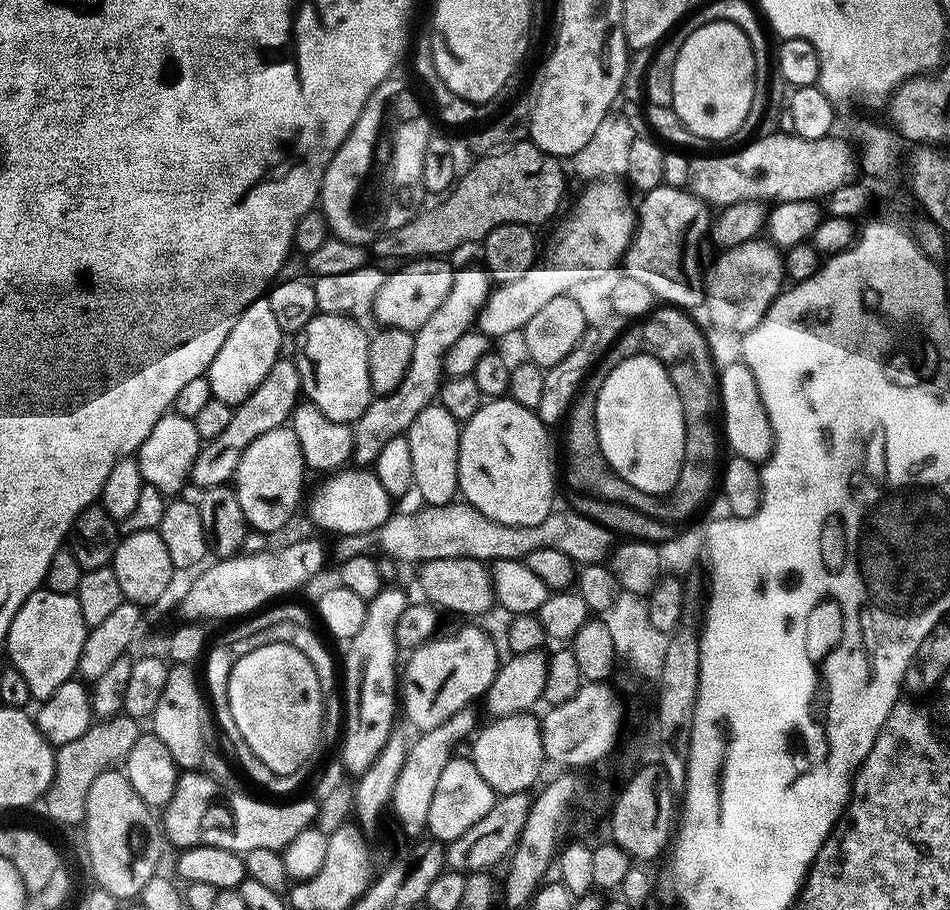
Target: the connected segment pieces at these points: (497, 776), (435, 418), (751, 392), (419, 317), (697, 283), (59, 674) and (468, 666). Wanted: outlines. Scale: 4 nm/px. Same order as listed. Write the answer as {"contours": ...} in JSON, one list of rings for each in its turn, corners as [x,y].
{"contours":[[[[531,711],[514,712],[509,716],[495,717],[479,729],[471,741],[470,759],[478,774],[486,778],[492,791],[500,796],[509,796],[515,792],[528,792],[531,784],[540,776],[546,765],[544,754],[544,733],[539,719],[532,717]]],[[[438,402],[430,403],[418,418],[408,427],[410,459],[414,462],[415,495],[420,495],[425,505],[450,504],[457,499],[460,479],[458,478],[458,454],[460,453],[460,434],[462,428]]],[[[736,362],[736,364],[728,364],[722,368],[718,376],[718,404],[719,407],[724,407],[722,436],[727,447],[729,444],[735,455],[746,458],[757,466],[771,459],[774,437],[770,418],[766,414],[766,406],[754,382],[754,374],[744,363]]],[[[417,258],[413,259],[405,268],[392,272],[383,277],[380,289],[372,303],[371,315],[376,316],[377,325],[386,328],[401,328],[415,333],[442,306],[444,297],[448,295],[450,281],[454,271],[453,265],[447,264],[444,258]]],[[[661,186],[643,193],[638,204],[638,227],[622,261],[623,271],[638,278],[661,301],[681,310],[693,310],[705,303],[706,276],[700,273],[700,243],[710,232],[709,205],[695,192]]],[[[39,587],[14,614],[14,622],[10,622],[8,639],[8,656],[11,667],[22,670],[22,678],[30,686],[30,694],[37,701],[44,701],[47,696],[54,694],[58,686],[62,686],[66,681],[73,679],[77,675],[76,667],[78,658],[82,654],[82,646],[88,637],[89,626],[82,618],[82,606],[78,606],[78,598],[74,594],[54,594],[49,588]]],[[[464,628],[457,636],[450,636],[446,640],[434,638],[411,649],[412,657],[408,665],[402,668],[402,712],[408,715],[410,723],[416,727],[417,733],[434,730],[434,726],[442,726],[446,718],[456,714],[458,710],[469,707],[478,696],[483,697],[492,685],[496,676],[498,659],[496,648],[492,640],[480,628]]]]}

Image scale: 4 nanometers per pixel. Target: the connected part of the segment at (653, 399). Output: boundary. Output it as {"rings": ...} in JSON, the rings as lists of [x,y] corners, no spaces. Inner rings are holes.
{"rings":[[[633,354],[610,370],[597,394],[597,428],[602,454],[630,486],[662,496],[678,482],[684,461],[684,401],[669,369],[656,357]]]}

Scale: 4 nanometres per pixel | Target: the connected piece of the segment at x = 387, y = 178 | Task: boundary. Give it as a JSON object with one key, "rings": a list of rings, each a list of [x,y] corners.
{"rings":[[[389,86],[372,93],[368,105],[362,110],[358,122],[350,130],[342,146],[334,154],[326,174],[322,178],[319,211],[328,219],[331,235],[351,244],[371,245],[373,241],[393,234],[410,222],[421,211],[420,203],[426,199],[422,162],[428,140],[434,128],[428,125],[428,116],[412,92],[395,92]]]}

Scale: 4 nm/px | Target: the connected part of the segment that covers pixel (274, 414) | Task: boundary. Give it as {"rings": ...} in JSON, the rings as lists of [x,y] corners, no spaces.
{"rings":[[[295,359],[276,360],[274,366],[270,366],[270,374],[266,374],[266,378],[254,390],[254,394],[247,396],[233,411],[226,431],[218,434],[216,440],[207,441],[201,447],[200,453],[194,458],[192,468],[188,472],[187,479],[190,484],[193,484],[196,490],[227,485],[236,475],[236,467],[246,446],[250,446],[254,438],[262,438],[266,430],[285,427],[301,396],[300,375]]]}

